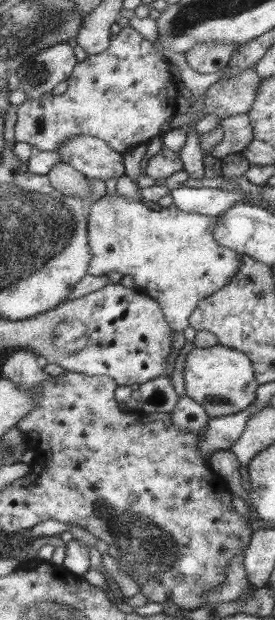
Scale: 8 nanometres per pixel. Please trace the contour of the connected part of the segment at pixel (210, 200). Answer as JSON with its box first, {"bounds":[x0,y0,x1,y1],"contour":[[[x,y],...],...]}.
{"bounds":[170,186,257,217],"contour":[[[179,186],[170,189],[173,205],[183,212],[194,212],[195,214],[211,215],[218,217],[224,213],[227,208],[231,208],[232,204],[237,202],[247,202],[257,205],[253,201],[249,201],[239,193],[231,191],[222,191],[215,188],[189,188]]]}

